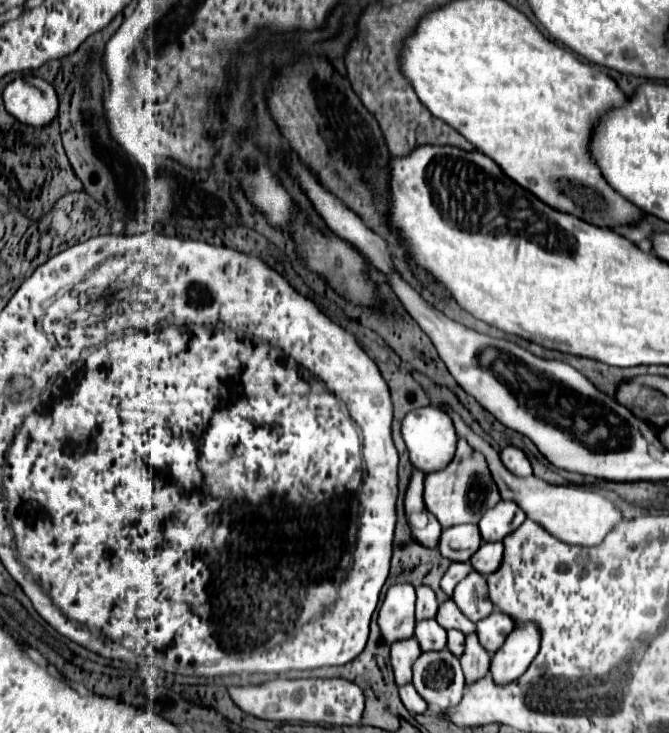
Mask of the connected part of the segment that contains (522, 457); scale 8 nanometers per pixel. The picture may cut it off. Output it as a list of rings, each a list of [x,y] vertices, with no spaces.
[[[506,447],[500,451],[500,459],[510,473],[516,473],[516,477],[530,477],[532,475],[532,467],[530,467],[530,461],[524,451],[520,451],[516,447]]]

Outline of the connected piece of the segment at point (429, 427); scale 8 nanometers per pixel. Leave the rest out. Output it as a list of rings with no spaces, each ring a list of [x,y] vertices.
[[[428,405],[424,409],[412,409],[412,413],[408,413],[402,421],[402,439],[406,443],[412,465],[424,473],[446,467],[448,461],[452,461],[454,457],[454,449],[456,449],[454,423],[448,417],[448,413],[438,407]]]

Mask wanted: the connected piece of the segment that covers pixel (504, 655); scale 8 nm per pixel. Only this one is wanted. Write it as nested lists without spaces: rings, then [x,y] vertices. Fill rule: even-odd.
[[[524,623],[516,627],[494,653],[490,673],[496,683],[508,683],[518,679],[532,663],[540,649],[540,627],[536,623]]]

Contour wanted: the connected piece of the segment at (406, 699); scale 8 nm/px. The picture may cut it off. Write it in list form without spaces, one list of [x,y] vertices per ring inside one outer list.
[[[412,683],[398,687],[398,693],[400,693],[400,699],[402,699],[404,707],[410,713],[424,713],[426,711],[426,701],[416,693],[416,689],[414,689]]]

